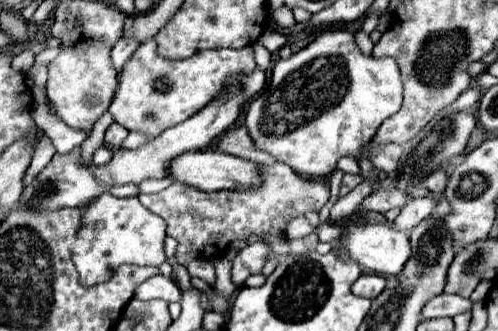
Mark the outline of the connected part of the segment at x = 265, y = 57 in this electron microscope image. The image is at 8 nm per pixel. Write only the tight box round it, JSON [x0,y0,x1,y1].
[253,44,271,70]

